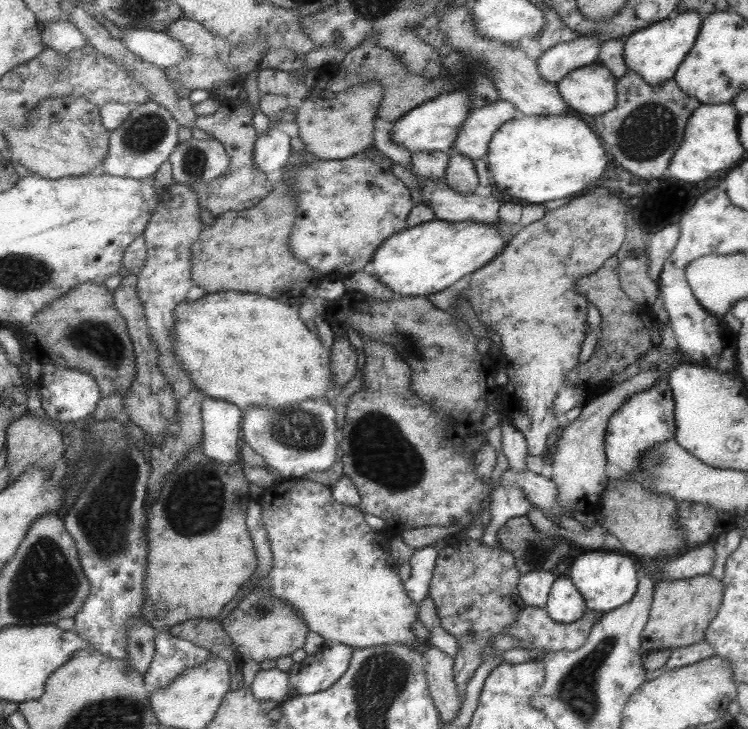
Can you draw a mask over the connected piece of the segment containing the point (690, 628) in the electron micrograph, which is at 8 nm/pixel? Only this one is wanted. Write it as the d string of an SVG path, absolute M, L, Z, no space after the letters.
M709 573L679 580L661 580L654 586L649 621L641 632L641 650L655 652L681 648L704 640L705 629L718 614L722 602L722 584Z

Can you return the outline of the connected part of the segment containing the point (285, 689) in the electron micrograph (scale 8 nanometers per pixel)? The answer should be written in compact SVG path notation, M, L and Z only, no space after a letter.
M276 667L259 669L249 688L255 699L283 702L290 694L290 677Z

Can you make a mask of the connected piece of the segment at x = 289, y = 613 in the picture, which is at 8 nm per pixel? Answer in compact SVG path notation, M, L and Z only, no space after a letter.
M253 590L249 596L241 599L239 604L229 612L220 624L222 629L229 635L235 650L238 650L242 658L251 658L259 664L264 658L276 660L279 656L289 656L294 650L302 648L305 644L306 634L309 628L305 622L302 622L300 616L291 608L287 601L271 596L271 592L267 590Z

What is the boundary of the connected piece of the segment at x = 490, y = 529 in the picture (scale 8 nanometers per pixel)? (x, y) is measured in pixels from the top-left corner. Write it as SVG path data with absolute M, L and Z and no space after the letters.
M515 485L498 486L488 494L484 506L489 510L490 521L485 524L482 538L479 539L483 546L489 548L499 547L496 533L510 518L525 516L532 504L524 497L519 487Z

